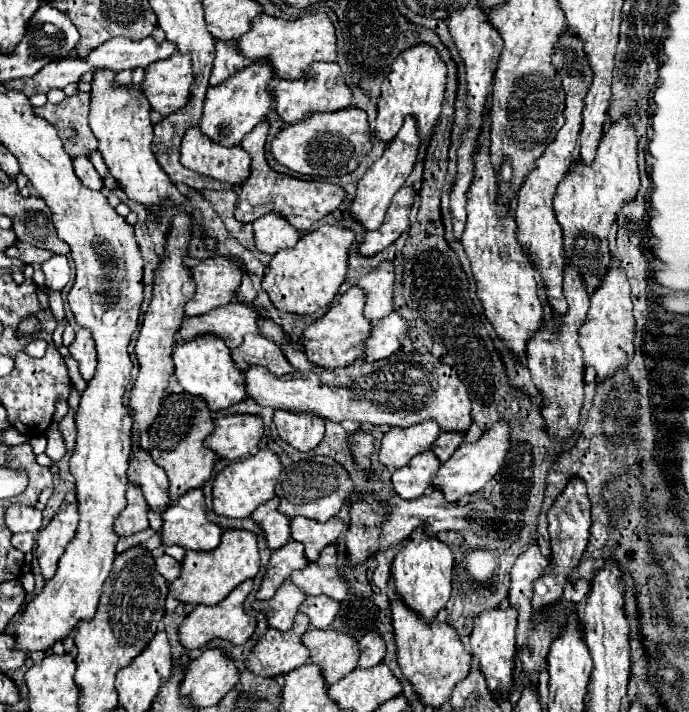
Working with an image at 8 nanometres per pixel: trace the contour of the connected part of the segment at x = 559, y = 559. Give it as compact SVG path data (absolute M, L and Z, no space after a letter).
M572 476L568 486L562 490L562 494L554 500L552 508L546 512L548 518L548 532L550 532L550 562L544 568L544 574L534 582L534 598L532 598L532 608L534 614L540 614L546 606L556 604L558 598L564 592L564 586L568 584L574 568L578 566L586 546L588 546L588 538L590 538L590 498L586 492L586 484L582 484L582 480L578 480L578 476Z

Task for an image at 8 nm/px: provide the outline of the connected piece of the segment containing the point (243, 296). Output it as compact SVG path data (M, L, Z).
M246 274L244 276L244 280L242 280L242 286L240 286L240 290L238 290L238 300L242 300L242 302L250 302L250 304L254 304L254 296L256 296L256 292L254 292L254 288L252 288L252 282L250 282L250 276Z

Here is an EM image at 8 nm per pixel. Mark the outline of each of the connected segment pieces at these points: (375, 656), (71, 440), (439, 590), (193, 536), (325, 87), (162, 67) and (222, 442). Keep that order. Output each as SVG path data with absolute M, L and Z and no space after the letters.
M368 632L366 636L362 636L360 640L360 662L358 662L358 668L368 668L368 666L374 666L378 664L384 654L386 654L386 644L384 640L376 634L376 632Z
M70 410L58 424L60 432L62 432L62 438L64 438L64 444L66 444L66 452L70 454L74 450L74 444L76 444L76 422L74 422L74 412Z
M418 528L418 532L414 532L414 536L410 536L410 540L402 544L400 552L394 558L392 564L394 588L414 612L418 612L430 622L446 606L450 598L452 568L454 568L452 550L436 536L426 536L422 528Z
M192 488L162 514L162 544L180 544L188 550L214 550L222 540L222 528L208 520L202 488Z
M316 62L316 64L312 64L312 70L306 80L292 80L290 82L290 80L276 78L270 84L270 88L276 96L276 110L286 124L296 124L298 120L304 120L306 116L312 116L316 112L338 112L338 110L354 106L352 88L344 82L342 70L338 64Z
M174 52L162 62L154 62L146 68L142 92L146 94L152 110L168 116L188 104L190 90L194 86L194 72L190 56Z
M254 414L216 416L216 428L206 438L206 446L222 458L236 460L256 452L264 436L264 420Z

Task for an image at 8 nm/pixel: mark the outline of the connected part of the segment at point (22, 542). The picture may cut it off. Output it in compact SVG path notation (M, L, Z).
M14 534L12 536L12 544L20 550L20 552L30 552L34 548L34 534Z

